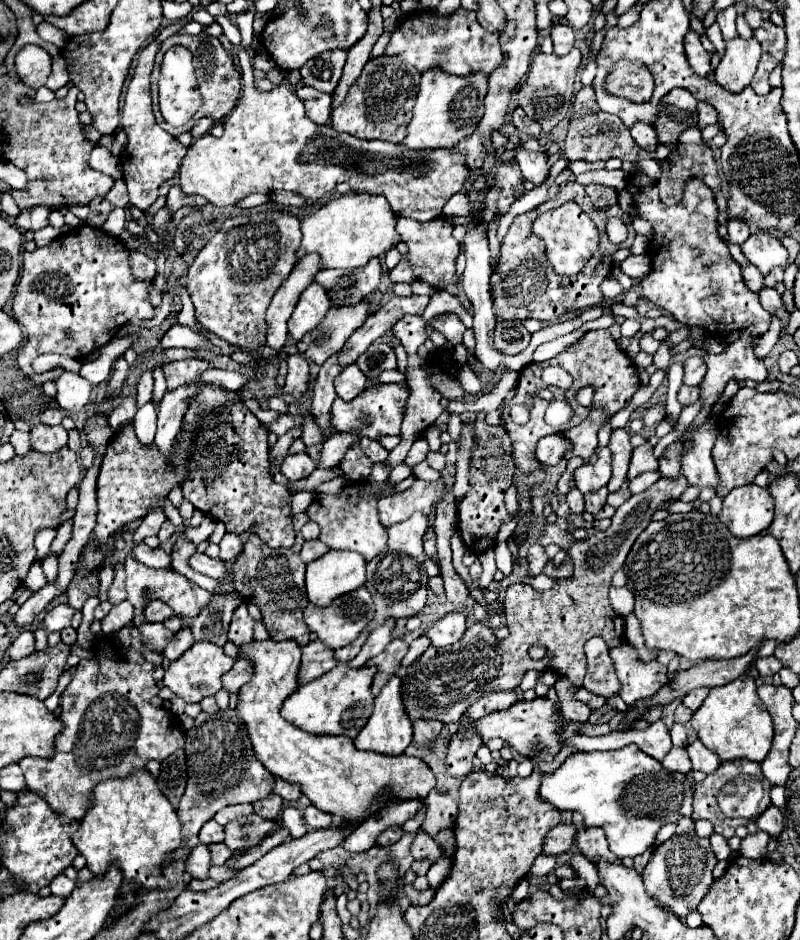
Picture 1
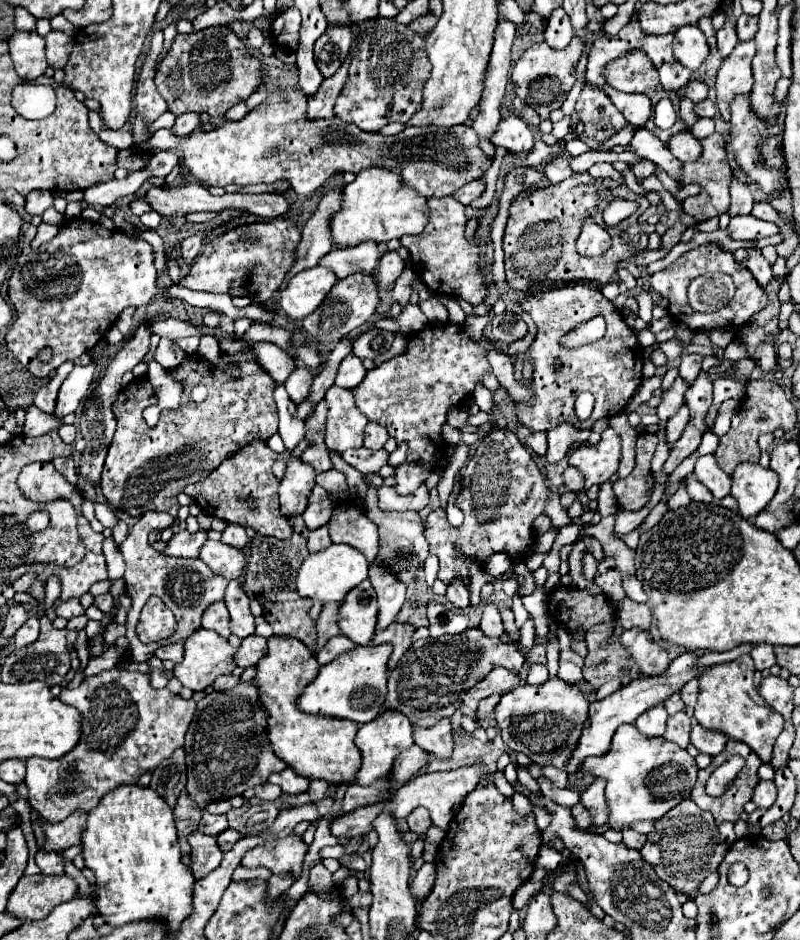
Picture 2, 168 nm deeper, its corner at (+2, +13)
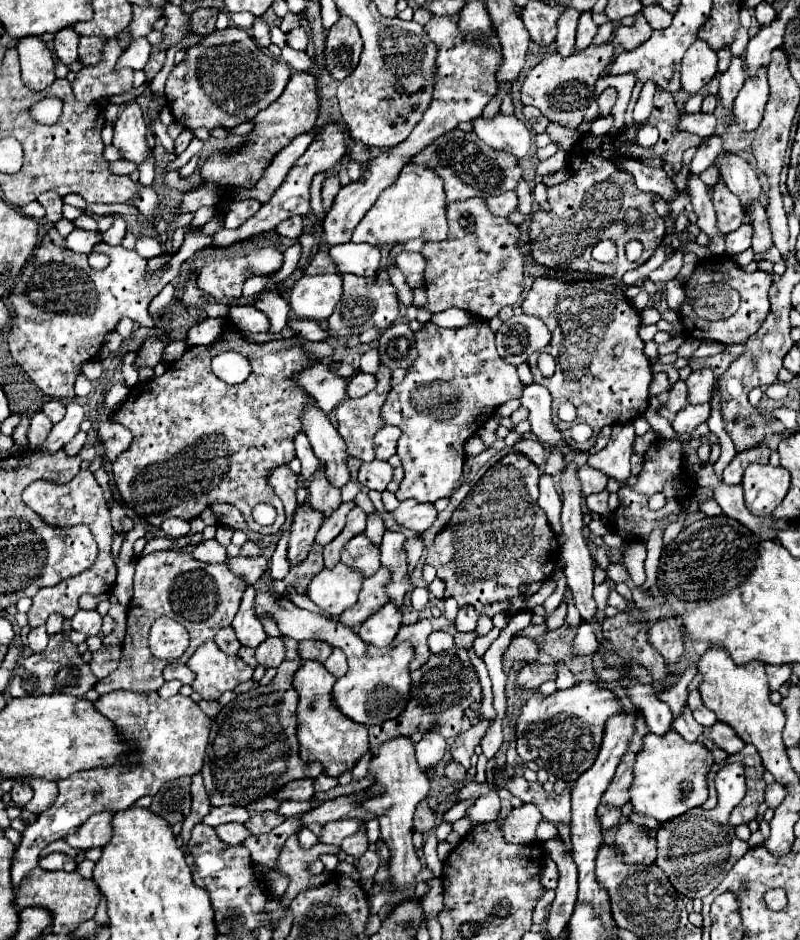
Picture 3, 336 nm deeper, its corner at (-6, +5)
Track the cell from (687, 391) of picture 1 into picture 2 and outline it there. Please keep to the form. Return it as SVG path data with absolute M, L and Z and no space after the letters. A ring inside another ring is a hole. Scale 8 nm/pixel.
M676 377L674 385L664 393L662 403L658 405L658 424L660 426L665 428L668 419L678 411L678 407L684 405L684 393L686 393L688 387L690 387L690 385L688 385L682 377Z

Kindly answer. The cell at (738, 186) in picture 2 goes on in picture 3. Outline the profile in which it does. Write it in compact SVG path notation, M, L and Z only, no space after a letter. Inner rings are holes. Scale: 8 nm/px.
M722 149L718 153L718 159L714 161L714 165L722 173L722 179L728 185L728 189L734 195L738 195L738 199L742 201L742 205L748 205L754 199L758 199L758 195L760 195L762 189L760 189L756 171L742 157L738 157L738 155Z

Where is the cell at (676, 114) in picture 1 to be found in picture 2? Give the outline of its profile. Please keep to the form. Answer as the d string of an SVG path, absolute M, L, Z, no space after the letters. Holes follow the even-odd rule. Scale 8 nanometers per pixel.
M690 81L686 85L686 89L684 89L684 97L690 99L690 101L694 101L694 103L706 99L706 93L708 93L708 87L706 87L704 81Z

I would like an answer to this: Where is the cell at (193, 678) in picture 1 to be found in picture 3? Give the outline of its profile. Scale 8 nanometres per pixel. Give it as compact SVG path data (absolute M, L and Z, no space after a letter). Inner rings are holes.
M214 641L198 647L186 665L196 673L192 689L206 701L214 701L224 691L232 691L238 683L252 679L254 673L240 657L222 653Z

